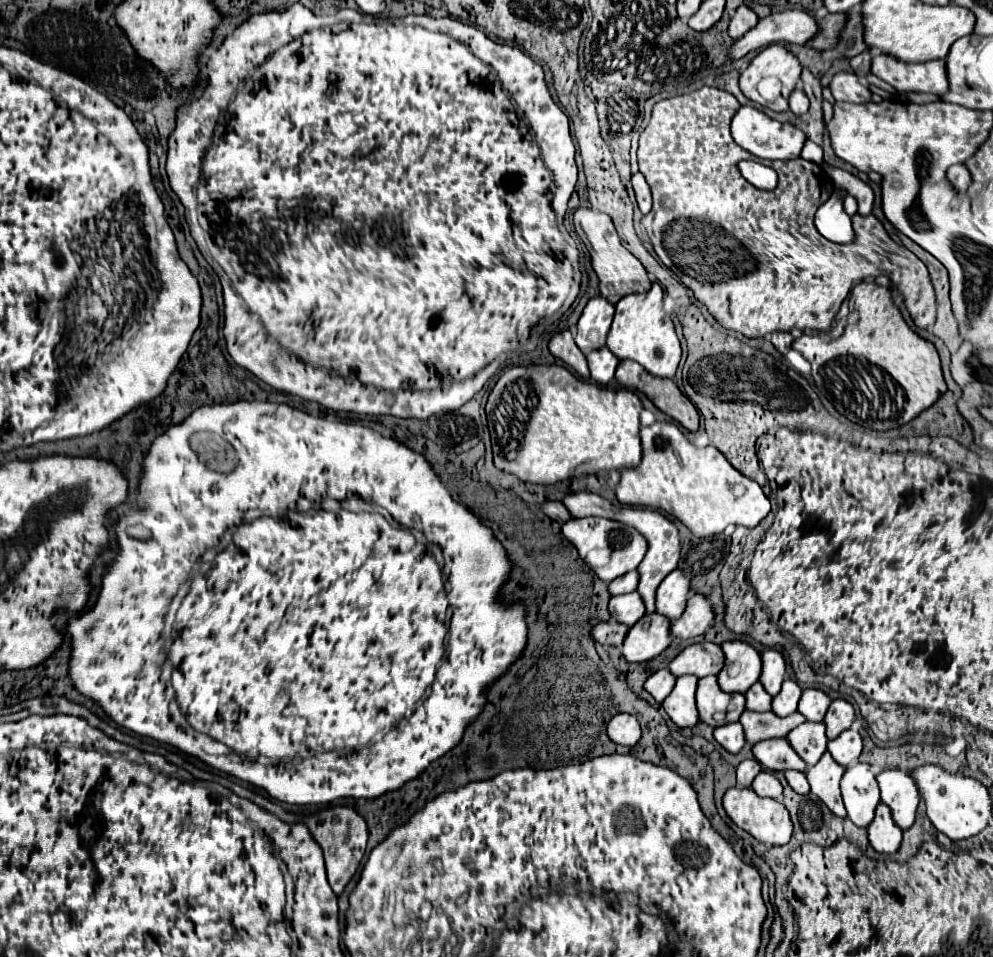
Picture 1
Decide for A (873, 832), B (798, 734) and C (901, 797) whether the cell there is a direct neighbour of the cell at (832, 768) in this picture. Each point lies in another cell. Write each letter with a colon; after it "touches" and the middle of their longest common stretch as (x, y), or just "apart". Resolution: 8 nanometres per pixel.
A: apart
B: touches (817, 761)
C: apart

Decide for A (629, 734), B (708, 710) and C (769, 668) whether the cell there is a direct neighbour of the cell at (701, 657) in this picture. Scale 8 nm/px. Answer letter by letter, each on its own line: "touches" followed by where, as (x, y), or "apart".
A: apart
B: touches (707, 675)
C: apart

